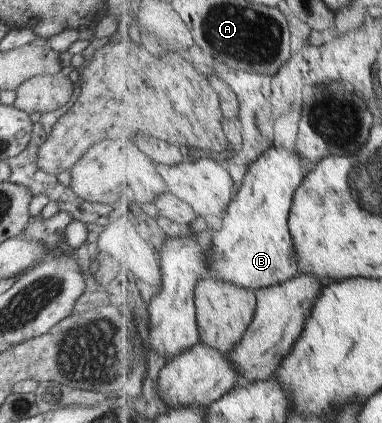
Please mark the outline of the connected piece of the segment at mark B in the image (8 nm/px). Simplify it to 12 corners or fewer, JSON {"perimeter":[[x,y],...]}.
{"perimeter":[[272,144],[211,233],[210,270],[260,288],[299,274],[289,220],[304,156]]}

